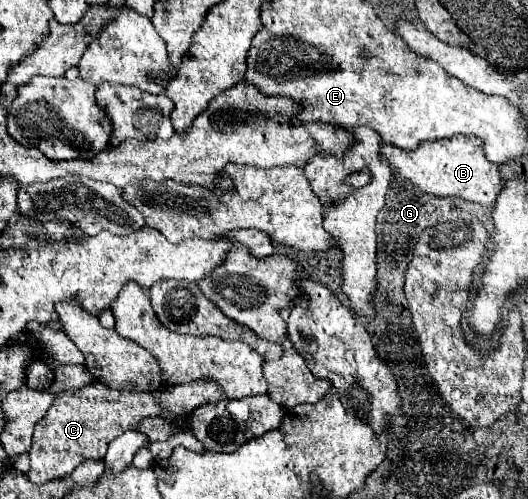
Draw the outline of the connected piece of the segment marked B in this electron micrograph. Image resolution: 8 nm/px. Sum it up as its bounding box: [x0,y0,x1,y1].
[380,135,500,205]

